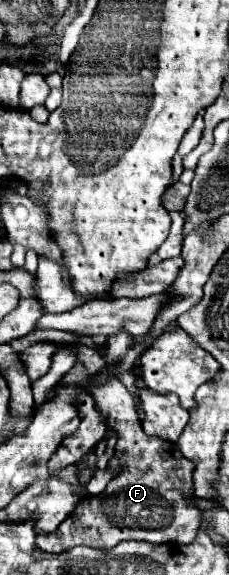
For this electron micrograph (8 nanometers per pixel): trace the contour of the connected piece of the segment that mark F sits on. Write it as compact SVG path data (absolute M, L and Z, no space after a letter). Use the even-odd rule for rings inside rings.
M69 346L69 348L71 350L79 348L79 360L77 366L71 368L67 376L63 376L57 384L77 380L78 384L87 385L95 399L97 410L107 418L107 426L119 434L115 454L121 458L123 472L119 474L119 478L107 484L105 494L101 492L99 496L83 498L83 502L79 502L79 506L75 506L75 510L61 522L59 530L51 534L37 534L37 546L43 552L59 554L79 544L91 548L113 548L121 540L145 540L151 544L193 542L197 530L201 528L201 518L199 512L189 502L189 498L193 496L191 462L187 462L183 454L179 454L177 446L173 450L161 450L161 464L155 462L155 442L163 442L163 446L173 446L173 444L143 434L141 426L137 424L134 399L118 378L111 376L105 384L95 386L93 376L103 371L103 362L95 350L85 346ZM175 470L177 470L177 488L175 488ZM159 496L167 500L173 514L159 514Z

